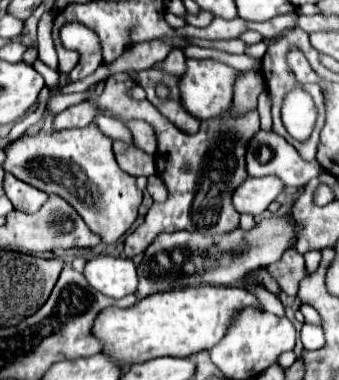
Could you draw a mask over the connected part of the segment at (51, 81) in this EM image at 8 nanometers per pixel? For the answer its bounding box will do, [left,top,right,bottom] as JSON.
[33,60,59,88]

